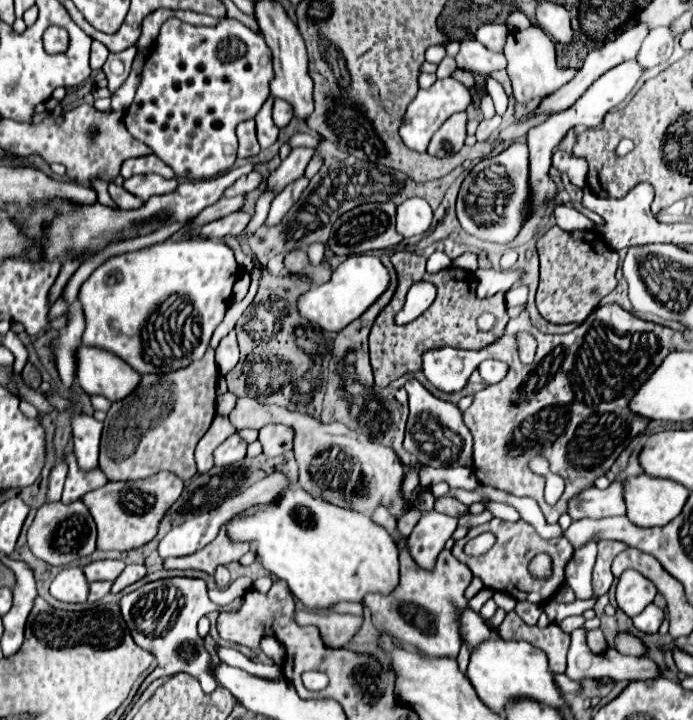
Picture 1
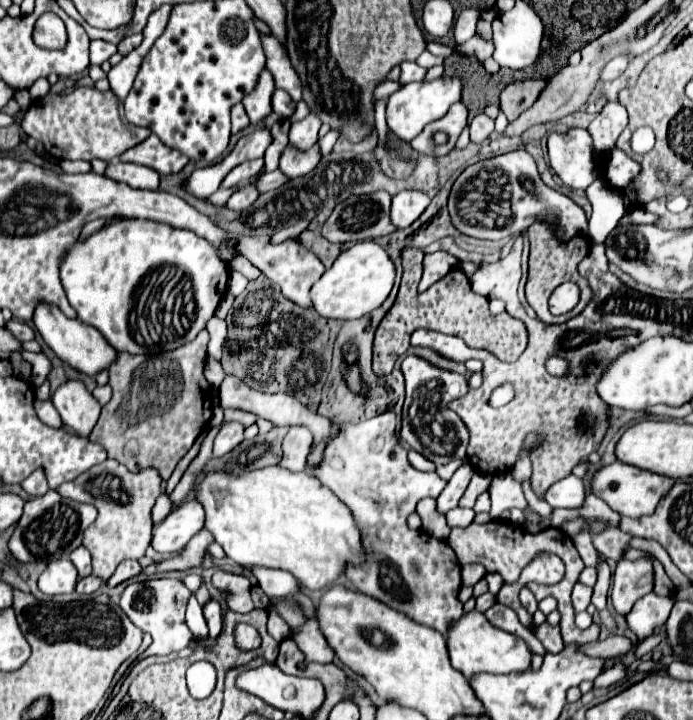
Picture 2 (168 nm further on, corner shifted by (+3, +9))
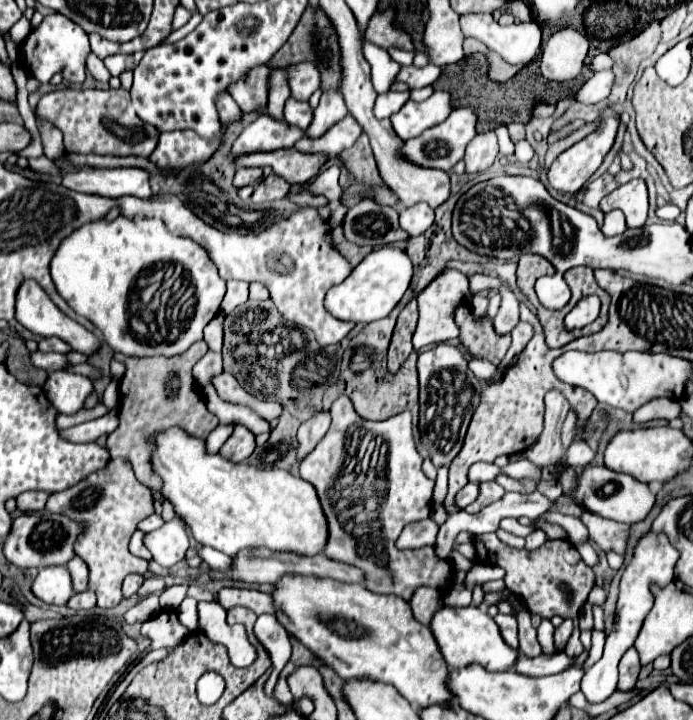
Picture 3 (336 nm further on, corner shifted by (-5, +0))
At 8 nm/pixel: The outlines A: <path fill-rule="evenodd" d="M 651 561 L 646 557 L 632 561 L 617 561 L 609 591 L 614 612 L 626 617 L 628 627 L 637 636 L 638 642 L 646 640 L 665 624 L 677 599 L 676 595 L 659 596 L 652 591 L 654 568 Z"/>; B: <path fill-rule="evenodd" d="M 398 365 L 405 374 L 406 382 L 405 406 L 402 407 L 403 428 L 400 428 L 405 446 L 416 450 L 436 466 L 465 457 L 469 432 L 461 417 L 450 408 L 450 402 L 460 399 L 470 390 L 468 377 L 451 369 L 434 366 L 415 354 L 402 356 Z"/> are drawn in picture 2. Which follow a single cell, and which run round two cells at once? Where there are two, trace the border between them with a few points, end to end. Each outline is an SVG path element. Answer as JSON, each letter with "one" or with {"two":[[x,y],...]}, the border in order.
{"A":{"two":[[651,591],[643,595],[632,606],[626,616]]},"B":"one"}

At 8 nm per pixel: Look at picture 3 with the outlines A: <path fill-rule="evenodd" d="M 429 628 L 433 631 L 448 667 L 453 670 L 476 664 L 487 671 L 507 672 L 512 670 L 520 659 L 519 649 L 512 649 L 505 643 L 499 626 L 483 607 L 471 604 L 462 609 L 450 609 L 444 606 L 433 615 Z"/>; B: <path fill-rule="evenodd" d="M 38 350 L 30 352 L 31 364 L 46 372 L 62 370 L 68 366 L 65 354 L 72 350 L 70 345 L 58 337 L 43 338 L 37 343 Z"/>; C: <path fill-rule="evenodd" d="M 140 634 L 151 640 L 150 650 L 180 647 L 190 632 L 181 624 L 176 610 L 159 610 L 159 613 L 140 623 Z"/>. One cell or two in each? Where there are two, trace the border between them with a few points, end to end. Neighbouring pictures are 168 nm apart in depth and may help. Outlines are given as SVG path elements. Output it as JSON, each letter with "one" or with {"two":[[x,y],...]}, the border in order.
{"A":"one","B":{"two":[[38,350],[43,352],[61,352],[64,354]]},"C":"one"}

